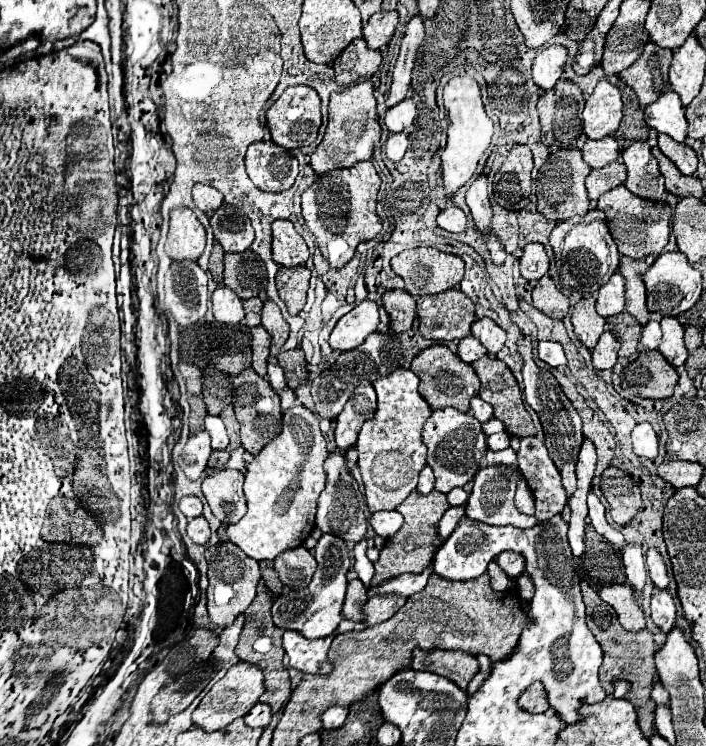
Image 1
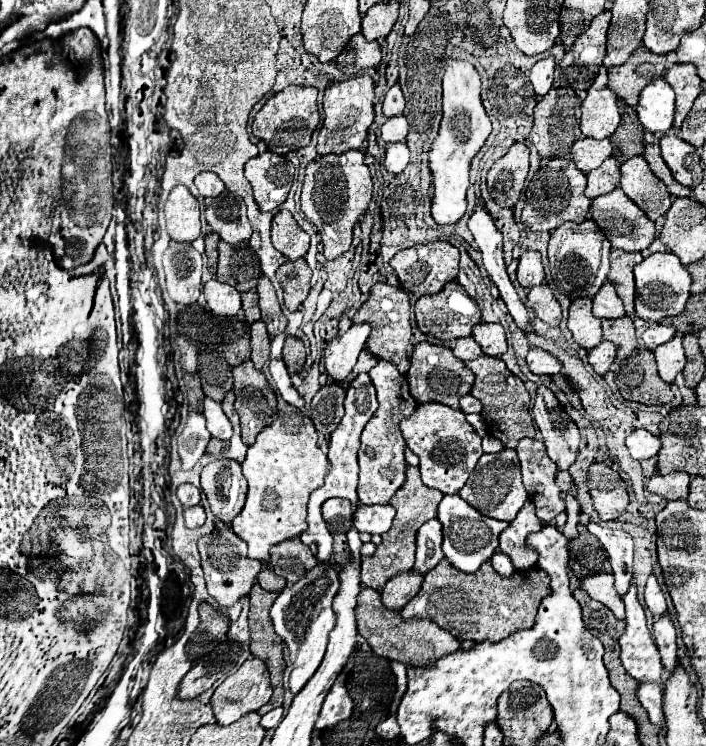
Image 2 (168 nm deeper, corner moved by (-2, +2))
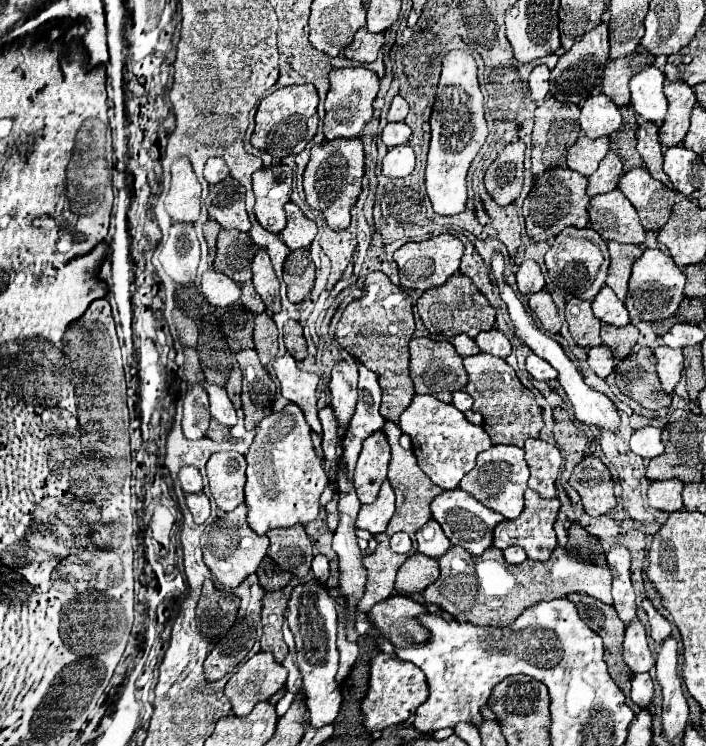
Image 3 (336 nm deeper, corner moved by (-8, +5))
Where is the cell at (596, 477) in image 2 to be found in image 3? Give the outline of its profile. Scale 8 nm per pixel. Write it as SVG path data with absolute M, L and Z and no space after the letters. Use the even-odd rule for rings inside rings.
M587 456L587 458L577 466L577 470L571 474L569 484L579 492L581 500L583 500L583 506L585 506L585 512L587 512L589 516L603 516L603 514L609 514L611 510L615 510L615 506L617 506L615 480L611 478L611 470L609 470L599 458Z

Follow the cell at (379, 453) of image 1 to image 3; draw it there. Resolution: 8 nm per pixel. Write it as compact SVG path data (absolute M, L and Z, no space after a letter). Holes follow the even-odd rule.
M383 430L373 432L359 454L355 468L355 490L363 504L373 504L377 500L381 484L387 480L387 470L391 462L391 448Z

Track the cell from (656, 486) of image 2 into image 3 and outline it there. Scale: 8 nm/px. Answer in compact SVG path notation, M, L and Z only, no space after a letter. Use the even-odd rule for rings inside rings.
M671 478L671 480L653 480L647 492L649 498L649 506L657 508L657 510L665 510L665 512L675 512L683 508L683 498L681 498L681 490L683 490L683 482L679 478Z

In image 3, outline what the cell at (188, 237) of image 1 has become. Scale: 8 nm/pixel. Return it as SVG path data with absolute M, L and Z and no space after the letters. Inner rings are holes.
M179 158L171 166L171 190L165 198L165 208L175 222L195 224L201 212L201 184L187 158Z

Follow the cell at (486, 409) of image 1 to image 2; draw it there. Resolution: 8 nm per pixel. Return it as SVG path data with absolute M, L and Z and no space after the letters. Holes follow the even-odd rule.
M473 395L461 397L459 399L459 405L461 405L461 411L463 413L481 413L481 403Z

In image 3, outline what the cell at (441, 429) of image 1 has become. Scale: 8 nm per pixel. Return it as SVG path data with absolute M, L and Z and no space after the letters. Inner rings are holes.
M427 394L413 396L411 404L401 414L399 428L407 436L411 436L413 454L417 456L419 468L431 478L433 484L437 484L443 490L457 488L461 478L473 470L477 454L493 446L489 434L481 426L467 422L465 414L459 412L453 404L445 404Z

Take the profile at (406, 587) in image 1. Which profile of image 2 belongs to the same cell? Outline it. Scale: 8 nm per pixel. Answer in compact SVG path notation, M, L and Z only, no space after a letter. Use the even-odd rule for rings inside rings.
M437 519L427 521L423 527L417 531L417 557L415 557L415 571L425 575L429 573L445 555L441 551L441 523Z

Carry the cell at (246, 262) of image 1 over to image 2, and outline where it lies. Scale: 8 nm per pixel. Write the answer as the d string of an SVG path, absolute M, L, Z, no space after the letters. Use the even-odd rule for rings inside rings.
M219 241L219 265L215 273L217 281L229 283L243 293L253 289L259 277L259 259L247 241L243 241L243 245L227 245L225 241Z

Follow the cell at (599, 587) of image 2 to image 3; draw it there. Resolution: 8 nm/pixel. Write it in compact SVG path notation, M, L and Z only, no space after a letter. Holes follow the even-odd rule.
M453 546L439 558L441 576L427 586L423 598L441 610L453 614L457 622L471 622L473 626L509 626L523 614L523 610L553 598L563 598L571 592L589 594L605 604L613 604L611 572L607 566L577 562L561 546L557 546L547 562L525 560L517 566L505 562L503 552L491 546L481 558L469 556L461 546Z

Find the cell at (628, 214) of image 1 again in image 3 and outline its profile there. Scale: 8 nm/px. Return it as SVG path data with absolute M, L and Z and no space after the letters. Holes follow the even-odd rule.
M611 190L607 194L593 196L589 202L589 224L605 238L615 240L621 244L643 244L645 242L645 228L639 222L639 214L633 208L633 204L627 200L627 196L621 190Z

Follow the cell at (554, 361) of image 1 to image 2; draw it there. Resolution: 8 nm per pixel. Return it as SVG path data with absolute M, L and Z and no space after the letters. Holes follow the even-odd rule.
M531 349L525 361L527 361L529 371L535 375L557 375L563 369L561 361L543 349Z

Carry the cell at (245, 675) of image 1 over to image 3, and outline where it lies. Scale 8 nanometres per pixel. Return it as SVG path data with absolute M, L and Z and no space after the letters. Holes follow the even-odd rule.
M257 652L229 678L225 696L235 716L247 716L257 702L269 700L287 680L287 670L267 652Z

